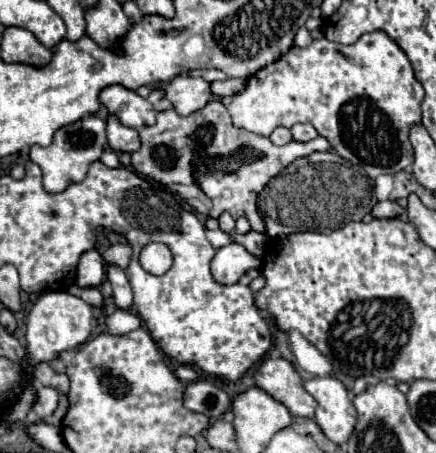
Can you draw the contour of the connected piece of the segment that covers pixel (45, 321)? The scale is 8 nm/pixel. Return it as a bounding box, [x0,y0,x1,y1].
[27,292,93,364]

